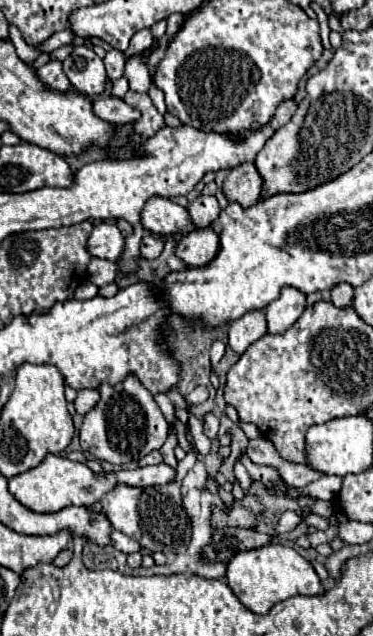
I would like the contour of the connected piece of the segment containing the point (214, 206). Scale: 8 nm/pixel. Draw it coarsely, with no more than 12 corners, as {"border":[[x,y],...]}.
{"border":[[199,195],[187,207],[195,229],[219,217],[215,197]]}

